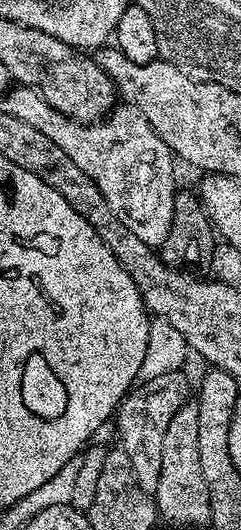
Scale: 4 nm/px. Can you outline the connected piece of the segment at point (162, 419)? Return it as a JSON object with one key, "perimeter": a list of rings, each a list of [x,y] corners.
{"perimeter":[[[177,370],[164,373],[161,377],[144,380],[140,385],[134,386],[121,400],[120,408],[115,415],[119,447],[131,457],[139,486],[150,493],[156,492],[161,472],[163,433],[167,433],[167,425],[171,425],[171,417],[175,417],[175,413],[191,395],[189,379],[185,374],[184,370]]]}

